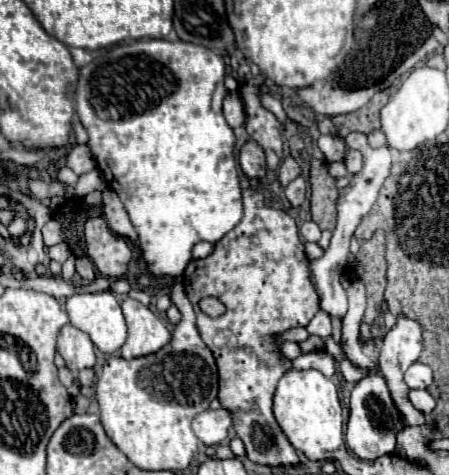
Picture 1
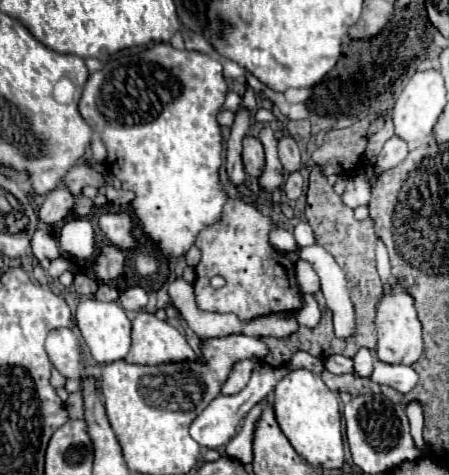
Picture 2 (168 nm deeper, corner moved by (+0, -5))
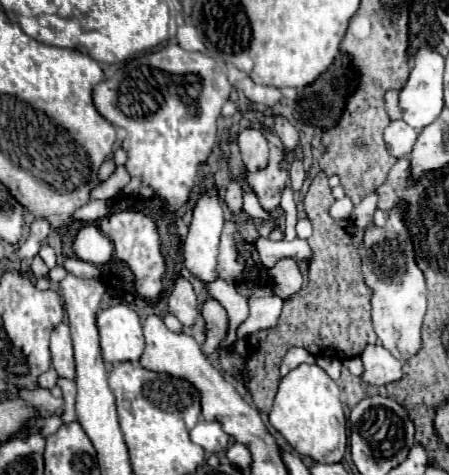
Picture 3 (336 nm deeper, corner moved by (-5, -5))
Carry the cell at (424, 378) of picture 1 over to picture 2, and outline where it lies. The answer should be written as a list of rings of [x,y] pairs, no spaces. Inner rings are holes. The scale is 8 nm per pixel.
[[[376,359],[370,381],[378,385],[388,385],[400,393],[408,393],[418,383],[418,373],[408,365],[390,365]]]

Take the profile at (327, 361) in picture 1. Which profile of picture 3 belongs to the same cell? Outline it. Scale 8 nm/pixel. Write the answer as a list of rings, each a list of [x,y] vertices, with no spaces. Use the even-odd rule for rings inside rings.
[[[199,419],[197,425],[191,429],[191,441],[201,445],[207,453],[219,453],[227,449],[229,435],[223,431],[223,425],[219,421],[205,421]]]

